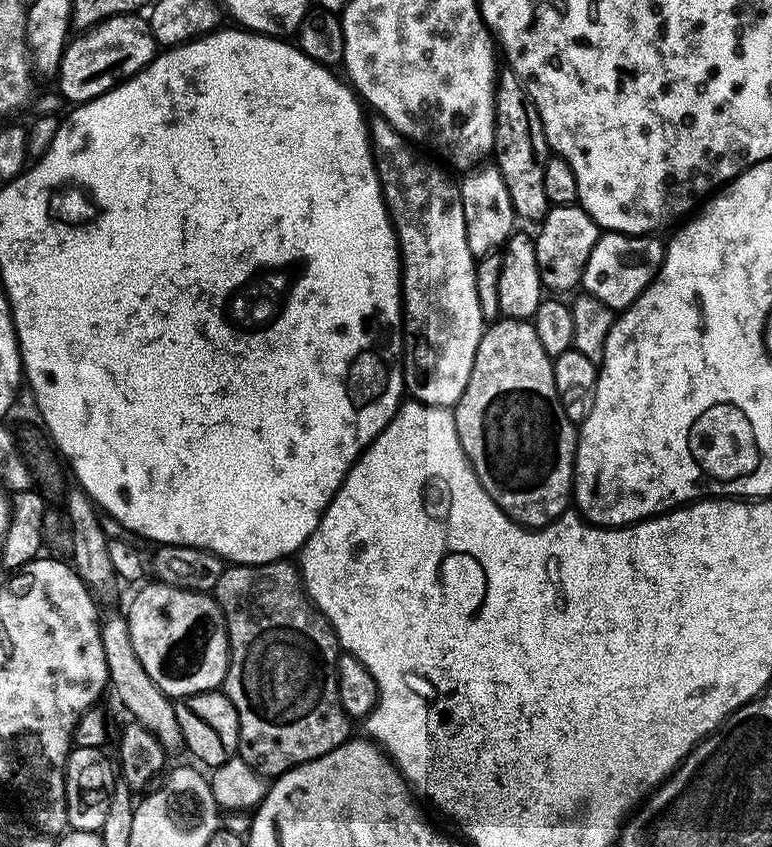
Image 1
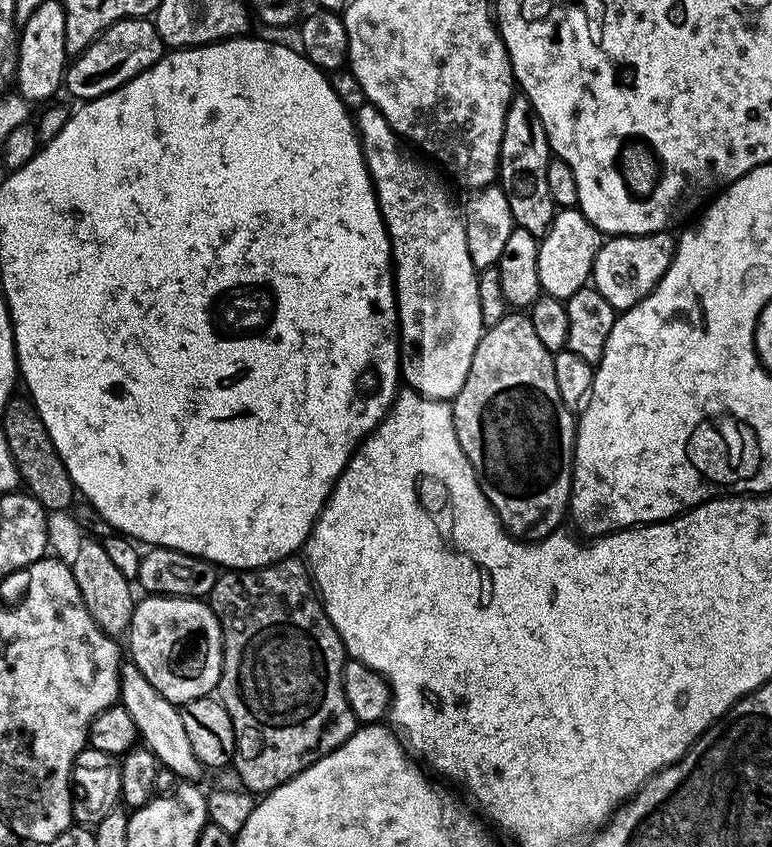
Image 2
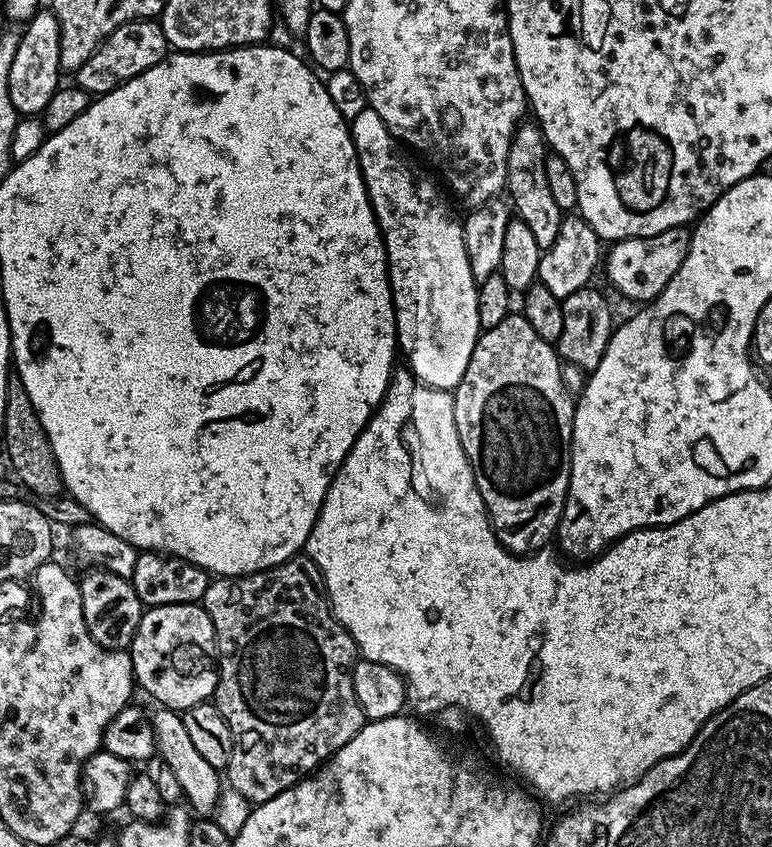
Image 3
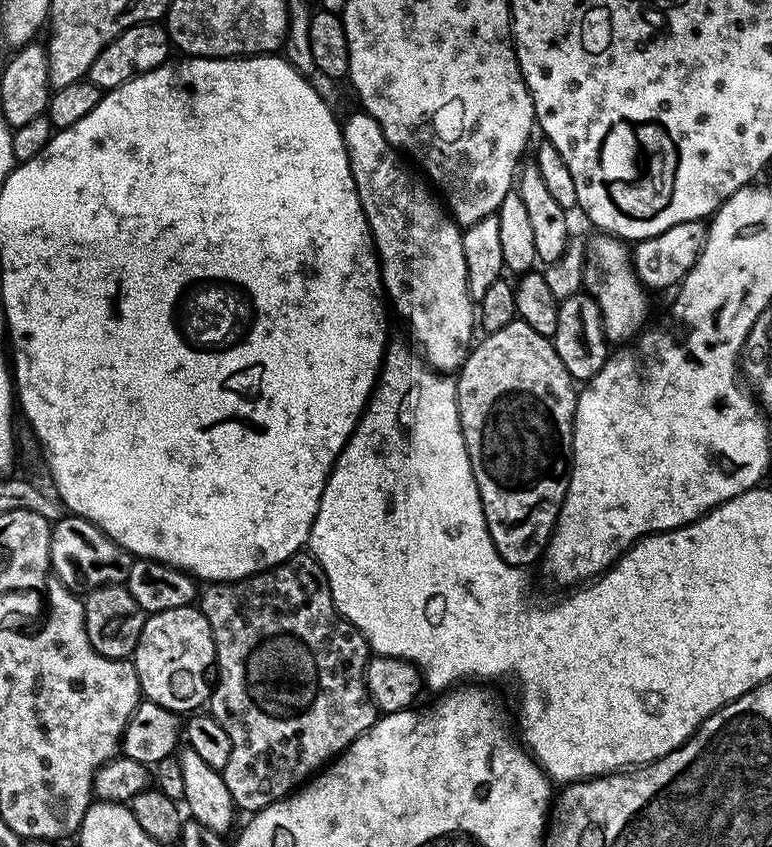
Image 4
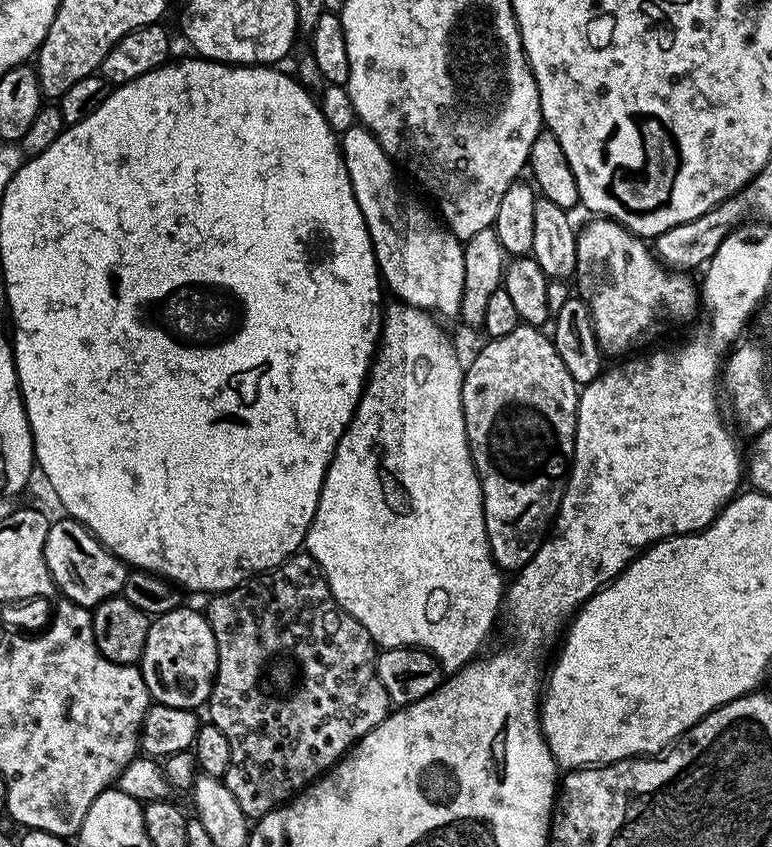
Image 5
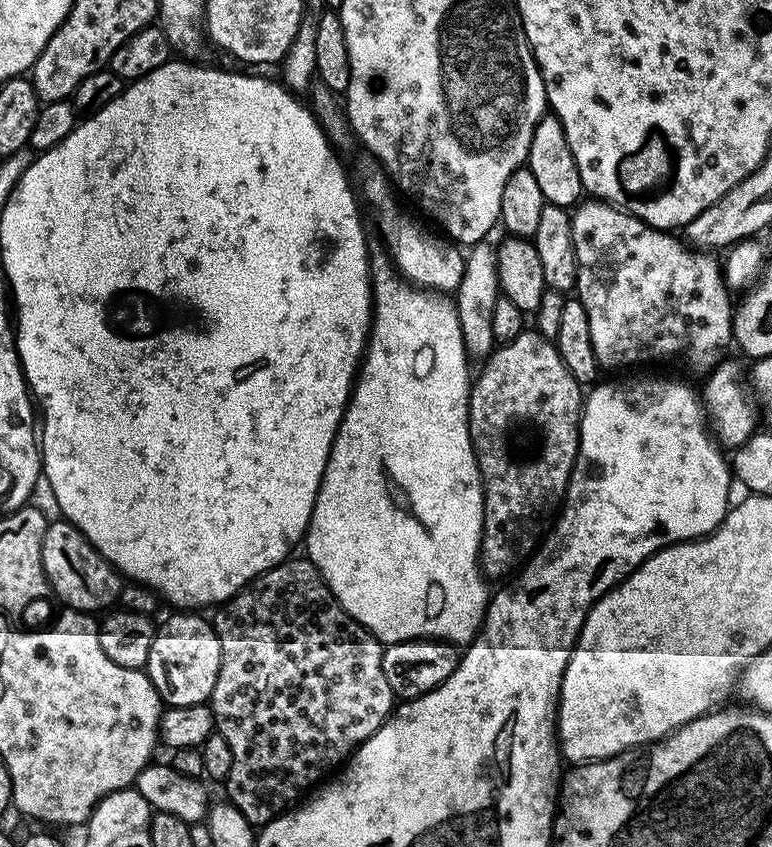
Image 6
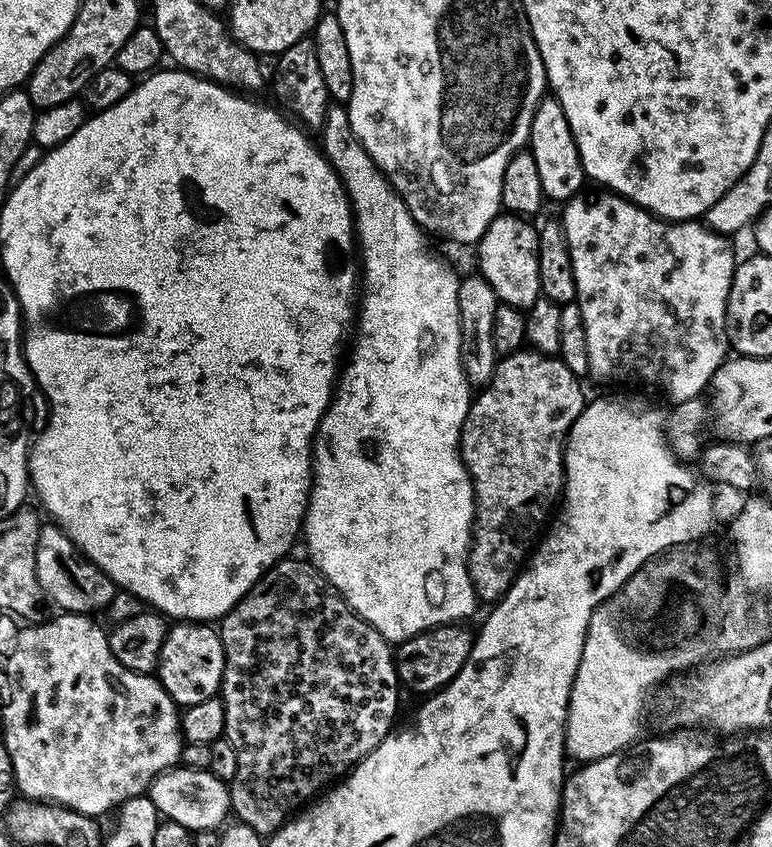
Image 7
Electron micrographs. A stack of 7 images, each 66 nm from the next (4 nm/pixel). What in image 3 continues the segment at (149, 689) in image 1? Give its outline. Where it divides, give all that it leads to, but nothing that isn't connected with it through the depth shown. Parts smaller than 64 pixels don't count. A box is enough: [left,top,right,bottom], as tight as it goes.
[151,706,222,818]

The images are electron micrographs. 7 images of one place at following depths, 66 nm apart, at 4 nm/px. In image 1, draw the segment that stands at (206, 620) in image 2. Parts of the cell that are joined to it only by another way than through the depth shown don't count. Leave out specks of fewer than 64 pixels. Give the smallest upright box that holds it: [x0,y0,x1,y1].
[126,583,229,698]

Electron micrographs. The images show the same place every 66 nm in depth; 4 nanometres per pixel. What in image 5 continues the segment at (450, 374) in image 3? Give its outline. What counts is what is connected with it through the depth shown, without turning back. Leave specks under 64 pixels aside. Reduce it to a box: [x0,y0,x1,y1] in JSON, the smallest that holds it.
[339,126,464,317]

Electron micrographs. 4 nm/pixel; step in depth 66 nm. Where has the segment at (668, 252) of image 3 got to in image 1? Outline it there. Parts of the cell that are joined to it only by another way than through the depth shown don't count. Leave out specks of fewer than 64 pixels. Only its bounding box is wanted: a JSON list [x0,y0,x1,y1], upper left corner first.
[582,231,665,310]

